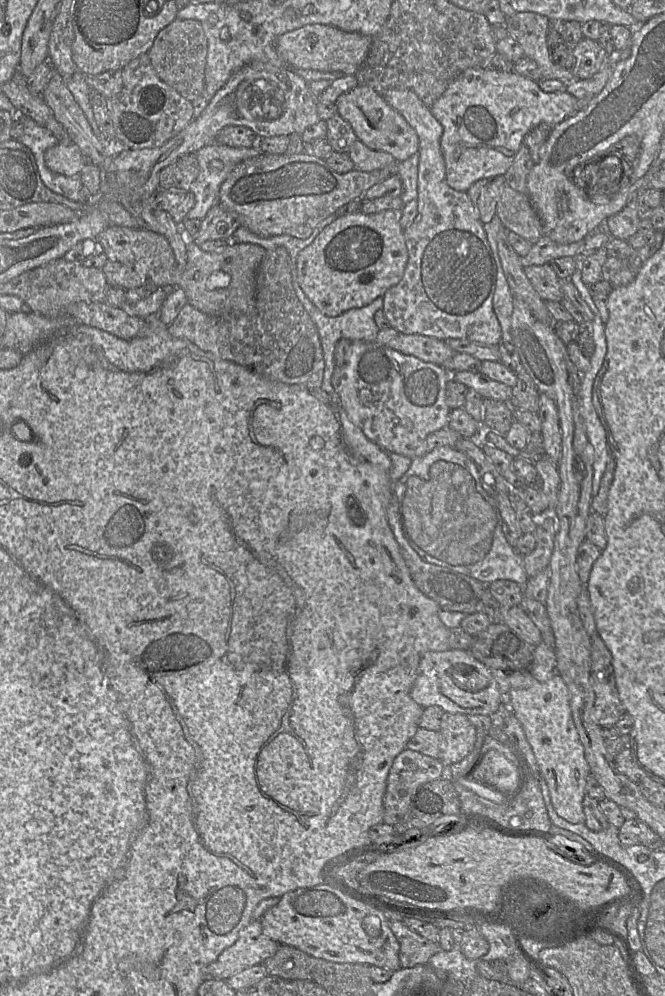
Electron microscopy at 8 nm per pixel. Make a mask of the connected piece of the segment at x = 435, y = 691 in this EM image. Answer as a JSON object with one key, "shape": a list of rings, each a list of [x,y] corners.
{"shape":[[[459,649],[425,653],[420,661],[417,676],[410,695],[412,699],[423,708],[436,705],[442,708],[445,712],[460,713],[467,716],[490,716],[501,704],[498,686],[490,669],[476,660],[469,651]]]}

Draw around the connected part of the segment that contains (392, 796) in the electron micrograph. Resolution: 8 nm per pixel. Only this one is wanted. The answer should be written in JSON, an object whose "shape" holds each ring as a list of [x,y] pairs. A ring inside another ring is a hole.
{"shape":[[[405,748],[394,759],[388,773],[383,799],[383,821],[398,823],[407,813],[411,797],[423,783],[442,778],[440,759]]]}

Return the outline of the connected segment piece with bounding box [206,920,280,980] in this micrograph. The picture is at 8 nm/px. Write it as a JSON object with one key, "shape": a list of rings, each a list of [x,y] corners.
{"shape":[[[252,920],[240,932],[236,942],[206,967],[207,978],[227,980],[238,972],[263,964],[275,955],[279,946],[263,934],[260,920]]]}

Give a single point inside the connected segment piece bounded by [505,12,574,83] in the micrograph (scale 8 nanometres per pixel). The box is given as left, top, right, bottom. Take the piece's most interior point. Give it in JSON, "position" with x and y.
{"position":[529,29]}

